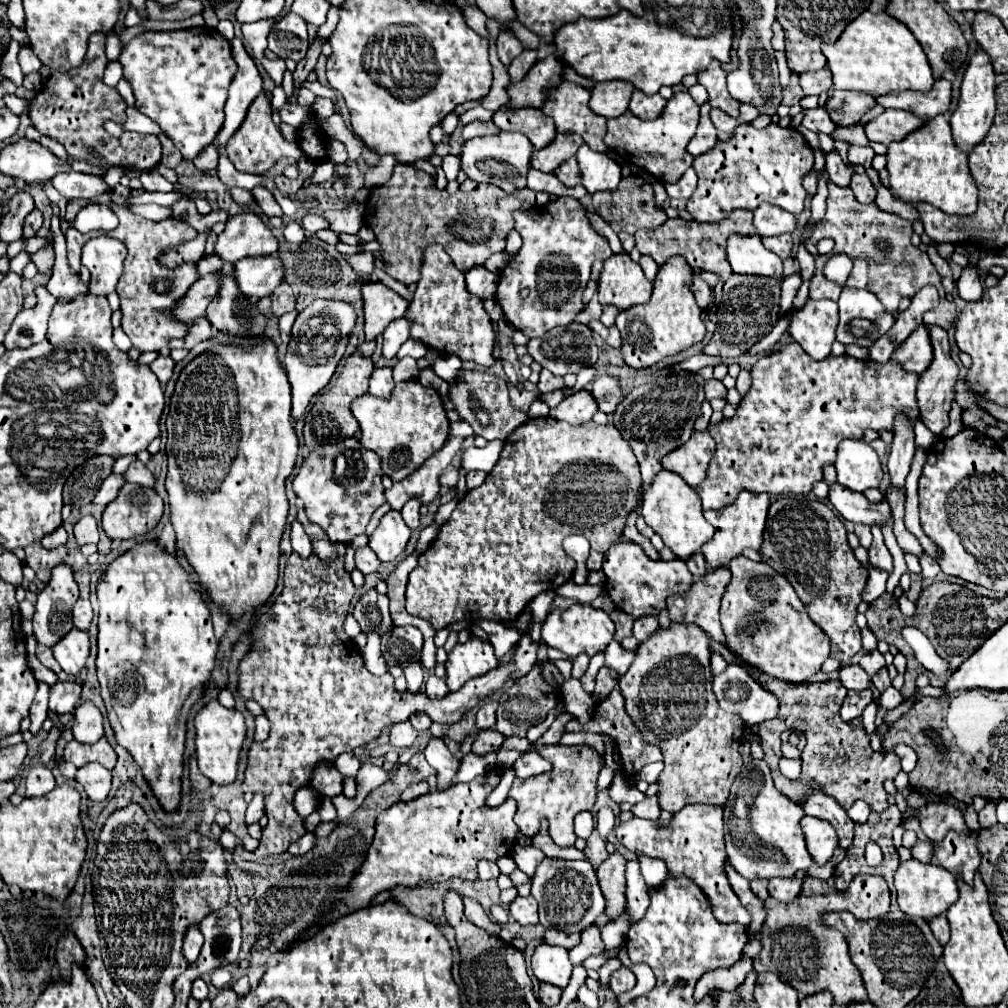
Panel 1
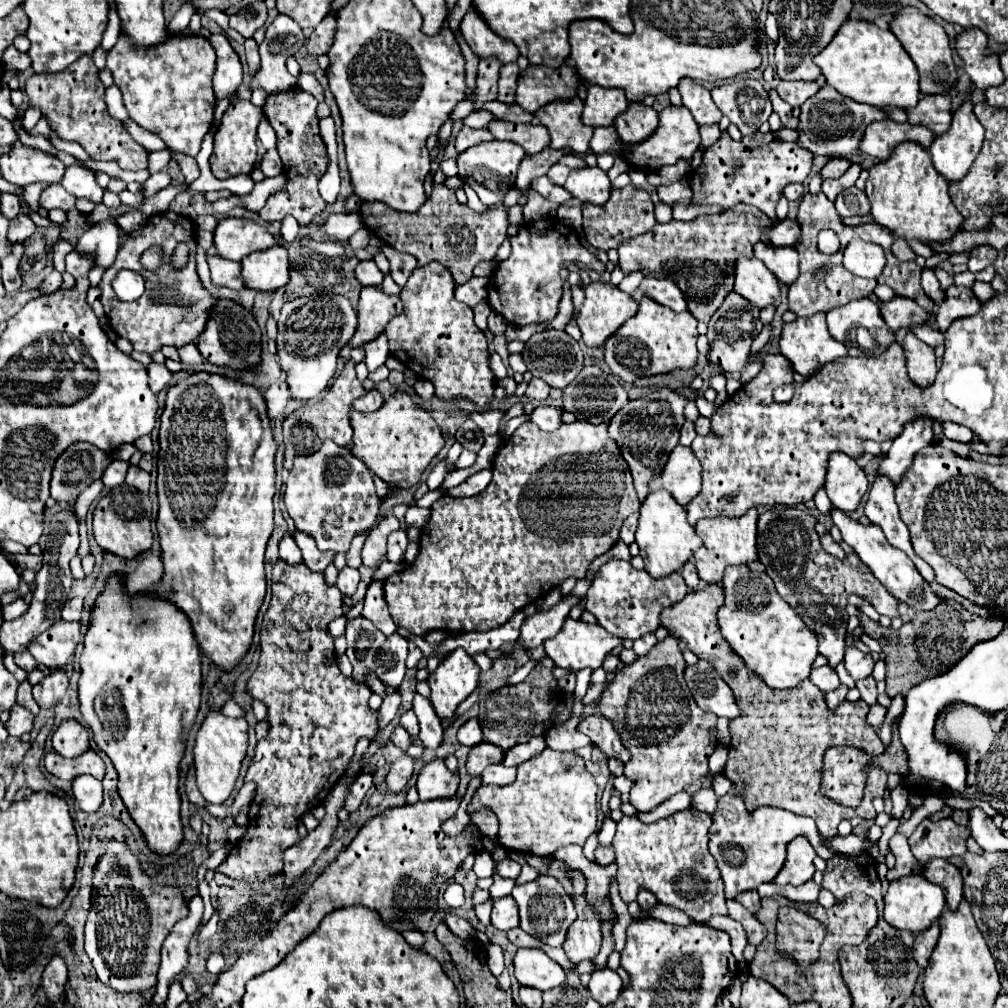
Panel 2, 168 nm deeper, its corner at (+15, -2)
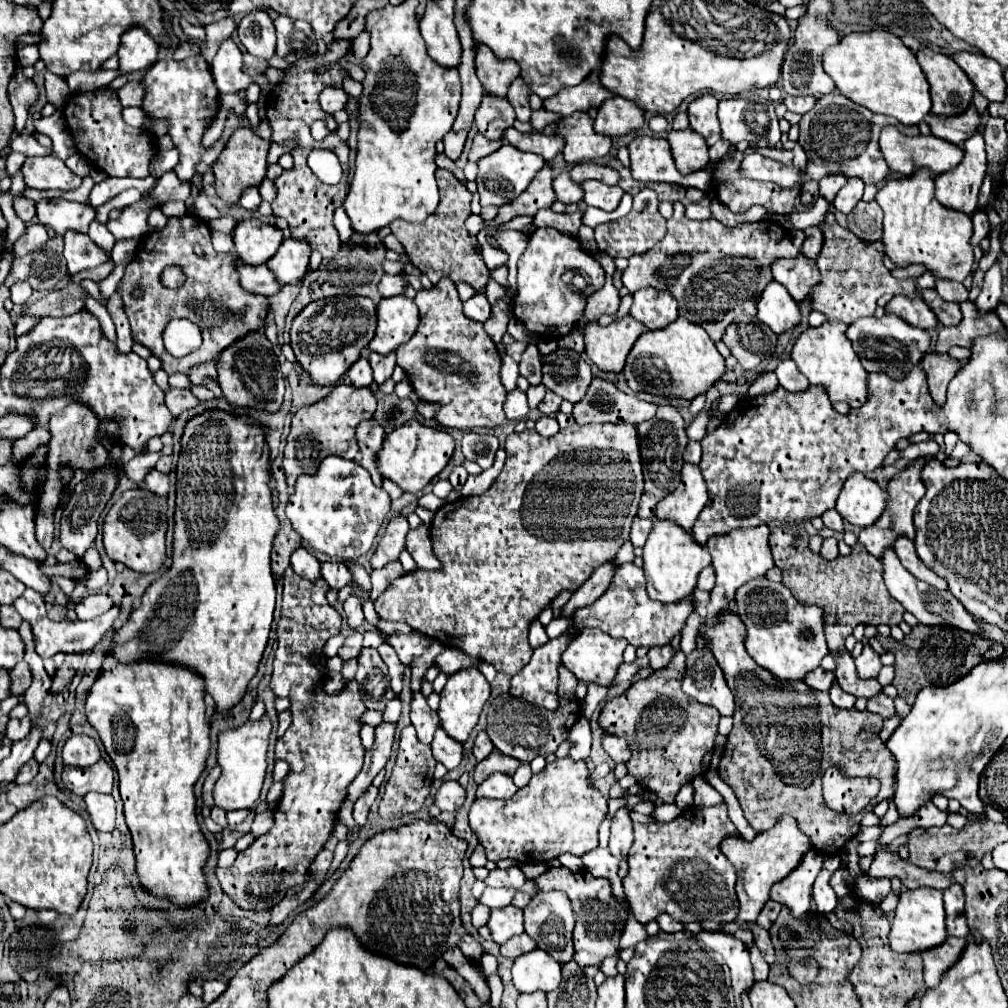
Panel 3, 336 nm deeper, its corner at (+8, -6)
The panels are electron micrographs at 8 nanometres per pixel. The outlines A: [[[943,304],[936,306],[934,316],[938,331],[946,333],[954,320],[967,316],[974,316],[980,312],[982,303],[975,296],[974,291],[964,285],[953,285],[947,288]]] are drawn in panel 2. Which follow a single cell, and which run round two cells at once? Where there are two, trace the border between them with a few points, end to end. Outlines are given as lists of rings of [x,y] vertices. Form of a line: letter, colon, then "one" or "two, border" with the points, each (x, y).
A: one

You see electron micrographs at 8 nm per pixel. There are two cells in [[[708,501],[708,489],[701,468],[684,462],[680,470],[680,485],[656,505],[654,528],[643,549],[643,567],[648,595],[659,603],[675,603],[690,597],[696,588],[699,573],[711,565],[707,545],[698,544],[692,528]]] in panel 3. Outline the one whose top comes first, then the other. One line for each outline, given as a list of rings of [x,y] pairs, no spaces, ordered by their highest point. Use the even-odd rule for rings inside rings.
[[[684,462],[680,470],[680,485],[656,505],[656,519],[669,519],[692,531],[701,510],[708,501],[708,489],[701,468]]]
[[[654,519],[654,528],[643,549],[643,567],[648,595],[659,603],[675,603],[690,597],[696,588],[699,573],[711,565],[707,545],[698,544],[692,531],[669,519]]]

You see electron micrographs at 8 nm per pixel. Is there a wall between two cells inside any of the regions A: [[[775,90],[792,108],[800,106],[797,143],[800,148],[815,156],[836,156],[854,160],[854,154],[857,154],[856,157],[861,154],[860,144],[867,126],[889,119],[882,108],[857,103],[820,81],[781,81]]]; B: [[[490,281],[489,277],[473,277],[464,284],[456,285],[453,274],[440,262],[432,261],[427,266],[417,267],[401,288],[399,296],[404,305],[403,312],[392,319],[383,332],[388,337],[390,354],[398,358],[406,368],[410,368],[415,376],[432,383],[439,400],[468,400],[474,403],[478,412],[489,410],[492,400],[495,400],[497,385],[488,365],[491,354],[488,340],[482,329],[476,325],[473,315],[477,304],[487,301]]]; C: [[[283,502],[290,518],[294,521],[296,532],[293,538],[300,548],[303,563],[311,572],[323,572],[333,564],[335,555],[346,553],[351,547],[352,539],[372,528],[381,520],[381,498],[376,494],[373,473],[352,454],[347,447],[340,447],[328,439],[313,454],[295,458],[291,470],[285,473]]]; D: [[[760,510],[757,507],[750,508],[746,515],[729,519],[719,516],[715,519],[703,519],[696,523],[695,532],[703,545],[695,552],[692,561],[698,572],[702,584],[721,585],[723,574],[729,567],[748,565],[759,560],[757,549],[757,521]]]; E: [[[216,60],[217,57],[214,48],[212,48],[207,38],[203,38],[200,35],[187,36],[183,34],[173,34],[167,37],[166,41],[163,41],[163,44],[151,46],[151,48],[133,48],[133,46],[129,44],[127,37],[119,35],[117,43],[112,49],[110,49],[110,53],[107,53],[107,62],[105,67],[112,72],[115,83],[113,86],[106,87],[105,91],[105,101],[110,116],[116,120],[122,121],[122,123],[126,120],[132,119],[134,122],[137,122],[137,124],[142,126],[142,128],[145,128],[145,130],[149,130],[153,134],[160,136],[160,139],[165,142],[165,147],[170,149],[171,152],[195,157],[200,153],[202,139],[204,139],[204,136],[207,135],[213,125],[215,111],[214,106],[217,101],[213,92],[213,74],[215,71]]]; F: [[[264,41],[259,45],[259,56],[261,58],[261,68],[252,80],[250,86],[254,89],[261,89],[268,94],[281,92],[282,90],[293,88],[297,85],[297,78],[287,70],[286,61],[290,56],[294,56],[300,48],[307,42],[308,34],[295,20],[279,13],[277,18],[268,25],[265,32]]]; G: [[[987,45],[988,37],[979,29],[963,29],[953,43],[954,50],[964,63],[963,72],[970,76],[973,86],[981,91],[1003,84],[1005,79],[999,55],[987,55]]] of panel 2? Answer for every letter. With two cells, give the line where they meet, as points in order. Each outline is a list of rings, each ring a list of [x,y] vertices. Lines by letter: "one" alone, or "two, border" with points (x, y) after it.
A: two, border (821, 84), (817, 91), (801, 107)
B: two, border (456, 285), (454, 296), (472, 309)
C: two, border (296, 531), (299, 530), (309, 535), (322, 551), (332, 551), (335, 554)
D: one
E: two, border (115, 84), (121, 91), (123, 104), (130, 118)
F: one
G: one

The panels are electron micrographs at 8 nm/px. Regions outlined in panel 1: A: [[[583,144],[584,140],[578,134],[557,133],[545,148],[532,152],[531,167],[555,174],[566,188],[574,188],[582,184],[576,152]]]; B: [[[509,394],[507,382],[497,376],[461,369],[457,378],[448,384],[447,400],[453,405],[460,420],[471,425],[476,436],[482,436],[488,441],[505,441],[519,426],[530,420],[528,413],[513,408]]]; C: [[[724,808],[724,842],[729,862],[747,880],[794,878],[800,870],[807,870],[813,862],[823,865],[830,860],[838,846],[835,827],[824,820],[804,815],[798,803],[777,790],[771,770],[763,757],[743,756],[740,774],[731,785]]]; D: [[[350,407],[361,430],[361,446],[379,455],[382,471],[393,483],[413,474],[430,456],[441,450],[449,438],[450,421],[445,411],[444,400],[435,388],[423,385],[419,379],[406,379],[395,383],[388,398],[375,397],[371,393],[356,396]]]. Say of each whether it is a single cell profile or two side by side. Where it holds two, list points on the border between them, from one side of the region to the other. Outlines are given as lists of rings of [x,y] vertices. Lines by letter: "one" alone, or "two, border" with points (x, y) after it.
A: two, border (575, 157), (571, 156), (566, 159), (552, 173)
B: one
C: two, border (804, 816), (798, 823), (805, 840), (806, 849), (814, 861)
D: one

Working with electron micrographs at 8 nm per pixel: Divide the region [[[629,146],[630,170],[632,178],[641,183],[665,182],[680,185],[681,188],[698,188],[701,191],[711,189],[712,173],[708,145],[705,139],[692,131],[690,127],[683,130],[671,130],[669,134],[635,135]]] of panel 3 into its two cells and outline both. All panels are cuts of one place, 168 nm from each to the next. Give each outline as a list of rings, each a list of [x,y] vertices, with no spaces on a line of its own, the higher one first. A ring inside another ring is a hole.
[[[690,127],[683,130],[671,130],[665,134],[670,144],[674,164],[680,174],[689,174],[711,166],[708,145],[705,139],[692,131]]]
[[[635,135],[629,146],[632,178],[641,183],[665,182],[681,188],[711,189],[712,173],[709,168],[694,173],[680,174],[671,155],[670,144],[661,135]]]

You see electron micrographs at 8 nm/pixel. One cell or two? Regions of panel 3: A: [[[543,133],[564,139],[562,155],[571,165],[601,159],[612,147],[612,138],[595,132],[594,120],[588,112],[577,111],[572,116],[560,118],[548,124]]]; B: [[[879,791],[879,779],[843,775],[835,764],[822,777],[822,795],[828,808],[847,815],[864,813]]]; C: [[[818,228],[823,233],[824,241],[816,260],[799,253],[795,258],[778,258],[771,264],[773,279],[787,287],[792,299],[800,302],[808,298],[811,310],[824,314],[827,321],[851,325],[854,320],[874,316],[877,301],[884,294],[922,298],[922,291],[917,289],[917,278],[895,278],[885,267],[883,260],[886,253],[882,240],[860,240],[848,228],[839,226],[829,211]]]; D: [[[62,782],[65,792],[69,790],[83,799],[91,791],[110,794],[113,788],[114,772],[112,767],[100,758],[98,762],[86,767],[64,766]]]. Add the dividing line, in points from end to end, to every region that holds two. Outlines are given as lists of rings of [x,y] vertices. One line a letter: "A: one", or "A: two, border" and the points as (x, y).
A: one
B: one
C: two, border (814, 260), (819, 272), (819, 279), (810, 289), (808, 297)
D: one

